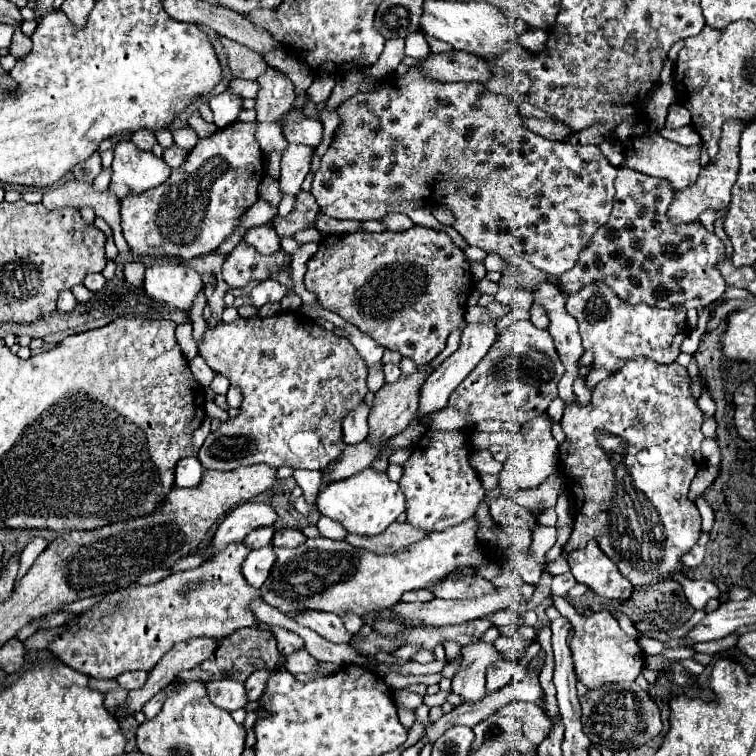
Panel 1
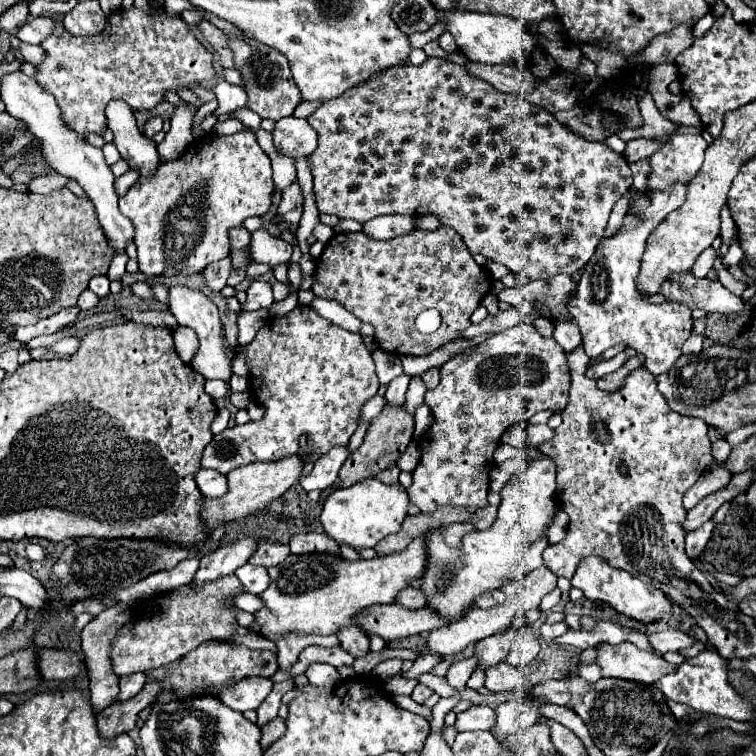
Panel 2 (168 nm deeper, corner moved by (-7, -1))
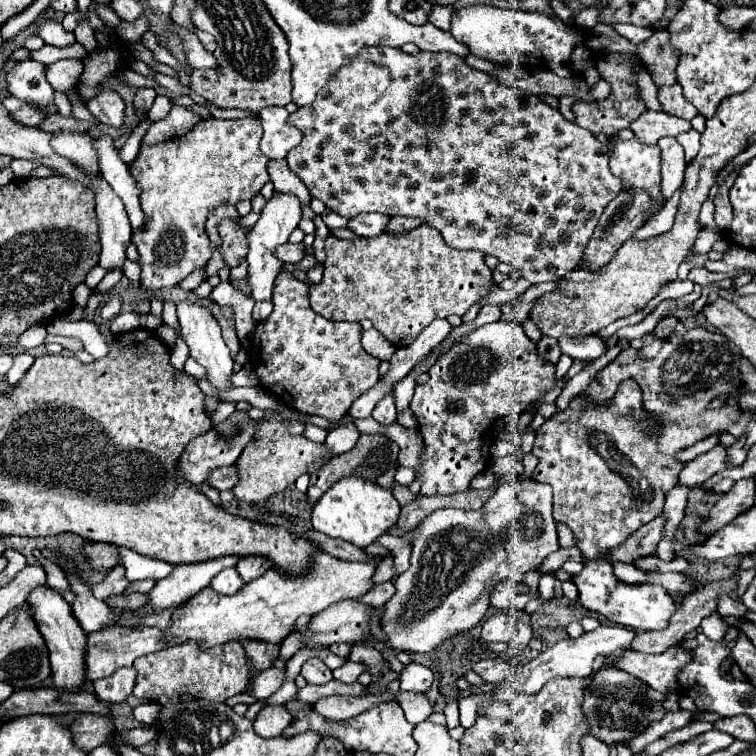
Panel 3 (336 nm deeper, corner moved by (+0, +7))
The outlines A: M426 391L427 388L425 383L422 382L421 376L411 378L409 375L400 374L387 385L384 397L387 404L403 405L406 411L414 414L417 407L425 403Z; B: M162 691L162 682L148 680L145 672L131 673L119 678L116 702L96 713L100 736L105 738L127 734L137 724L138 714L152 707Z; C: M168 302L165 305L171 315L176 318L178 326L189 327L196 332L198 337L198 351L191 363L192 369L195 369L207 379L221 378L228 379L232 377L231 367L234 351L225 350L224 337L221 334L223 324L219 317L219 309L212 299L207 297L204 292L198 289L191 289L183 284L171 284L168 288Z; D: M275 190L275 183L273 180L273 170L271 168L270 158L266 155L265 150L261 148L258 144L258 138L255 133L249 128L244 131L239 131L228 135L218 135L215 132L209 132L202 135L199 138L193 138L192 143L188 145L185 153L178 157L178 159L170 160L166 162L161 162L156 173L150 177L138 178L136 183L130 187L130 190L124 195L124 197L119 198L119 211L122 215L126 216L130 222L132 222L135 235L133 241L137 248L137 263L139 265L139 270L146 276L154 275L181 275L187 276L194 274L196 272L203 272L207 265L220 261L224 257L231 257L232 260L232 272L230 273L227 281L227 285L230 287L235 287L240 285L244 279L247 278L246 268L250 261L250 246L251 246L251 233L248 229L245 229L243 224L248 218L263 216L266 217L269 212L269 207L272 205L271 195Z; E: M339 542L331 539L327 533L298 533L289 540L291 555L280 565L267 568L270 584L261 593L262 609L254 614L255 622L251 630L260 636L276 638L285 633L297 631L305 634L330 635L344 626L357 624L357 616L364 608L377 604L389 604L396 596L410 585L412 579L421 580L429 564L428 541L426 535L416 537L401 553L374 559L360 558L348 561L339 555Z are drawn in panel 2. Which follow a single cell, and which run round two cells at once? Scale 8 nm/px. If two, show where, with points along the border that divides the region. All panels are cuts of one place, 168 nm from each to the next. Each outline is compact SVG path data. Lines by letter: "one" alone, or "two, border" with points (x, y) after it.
A: two, border (410, 377), (404, 393), (403, 404)
B: two, border (147, 679), (142, 688), (128, 700), (117, 700)
C: one
D: two, border (243, 226), (235, 227), (229, 233), (229, 255)
E: two, border (291, 554), (302, 554), (312, 551), (338, 554)

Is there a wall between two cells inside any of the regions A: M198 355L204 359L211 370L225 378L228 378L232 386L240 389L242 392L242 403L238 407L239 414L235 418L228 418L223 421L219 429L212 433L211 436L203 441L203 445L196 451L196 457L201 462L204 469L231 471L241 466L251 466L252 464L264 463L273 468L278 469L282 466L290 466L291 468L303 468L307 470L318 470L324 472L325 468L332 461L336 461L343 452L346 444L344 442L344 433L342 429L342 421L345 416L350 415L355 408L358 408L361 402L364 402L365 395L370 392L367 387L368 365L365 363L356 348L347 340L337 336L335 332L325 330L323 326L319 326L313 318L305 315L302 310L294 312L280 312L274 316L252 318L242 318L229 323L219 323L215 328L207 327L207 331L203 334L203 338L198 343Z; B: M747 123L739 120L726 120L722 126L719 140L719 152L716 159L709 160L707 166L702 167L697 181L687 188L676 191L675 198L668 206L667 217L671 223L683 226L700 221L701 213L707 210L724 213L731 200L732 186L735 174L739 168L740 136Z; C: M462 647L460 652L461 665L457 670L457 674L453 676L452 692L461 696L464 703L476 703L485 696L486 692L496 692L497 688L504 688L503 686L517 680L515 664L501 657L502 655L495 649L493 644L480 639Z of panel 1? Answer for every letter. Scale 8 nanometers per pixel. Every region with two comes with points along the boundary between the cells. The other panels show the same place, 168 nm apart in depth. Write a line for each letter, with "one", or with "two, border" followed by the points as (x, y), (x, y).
A: one
B: one
C: two, border (502, 657), (493, 661), (485, 671), (486, 691)

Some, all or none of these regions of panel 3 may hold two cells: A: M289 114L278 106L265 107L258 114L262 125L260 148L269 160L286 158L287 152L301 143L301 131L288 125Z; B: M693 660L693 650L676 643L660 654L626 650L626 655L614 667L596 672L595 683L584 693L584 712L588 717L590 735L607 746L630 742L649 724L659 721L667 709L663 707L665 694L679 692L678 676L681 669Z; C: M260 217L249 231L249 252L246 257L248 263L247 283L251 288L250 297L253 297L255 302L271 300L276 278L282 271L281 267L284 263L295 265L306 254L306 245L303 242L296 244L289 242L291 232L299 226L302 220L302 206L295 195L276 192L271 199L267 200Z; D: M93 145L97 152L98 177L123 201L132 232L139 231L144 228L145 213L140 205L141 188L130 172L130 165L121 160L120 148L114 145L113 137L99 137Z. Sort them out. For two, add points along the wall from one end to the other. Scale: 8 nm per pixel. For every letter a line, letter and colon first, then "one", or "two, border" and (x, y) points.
A: one
B: two, border (614, 666), (637, 676), (664, 694)
C: two, border (288, 242), (282, 243), (275, 250), (275, 255), (284, 262)
D: one

